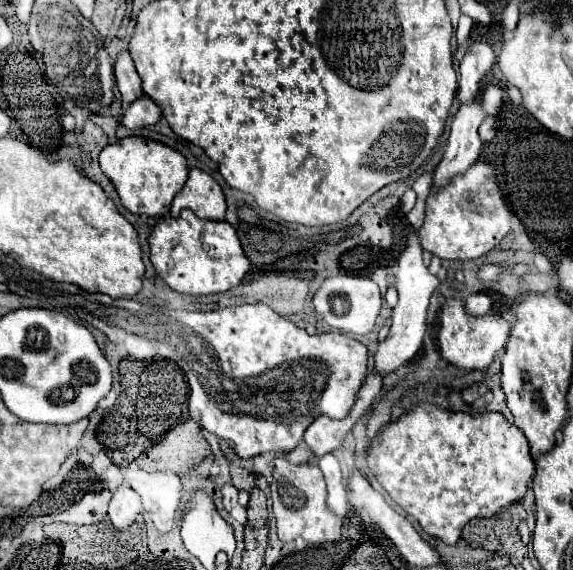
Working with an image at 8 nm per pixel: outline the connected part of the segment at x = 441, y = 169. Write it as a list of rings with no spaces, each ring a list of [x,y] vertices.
[[[476,96],[474,100],[462,104],[456,110],[452,120],[452,132],[448,138],[448,148],[434,170],[434,188],[444,186],[450,178],[462,174],[478,160],[478,154],[482,150],[478,128],[486,118],[488,114],[482,108],[482,96]]]

